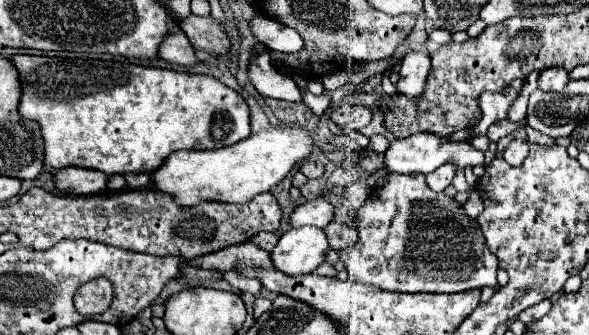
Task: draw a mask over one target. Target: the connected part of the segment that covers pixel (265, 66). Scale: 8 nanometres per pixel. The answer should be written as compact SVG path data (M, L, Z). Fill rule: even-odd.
M264 51L255 60L249 61L247 75L249 75L251 83L255 85L255 89L265 97L293 101L293 103L303 101L303 95L301 95L299 87L295 85L295 81L289 75L279 73L271 65L270 51Z

